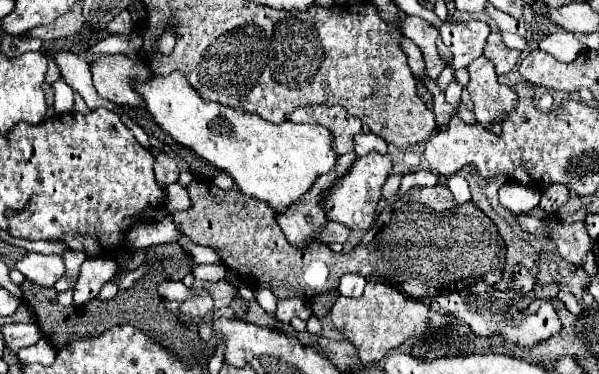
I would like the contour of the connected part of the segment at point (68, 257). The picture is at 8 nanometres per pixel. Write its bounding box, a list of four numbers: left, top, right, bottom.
[54,249,87,293]

